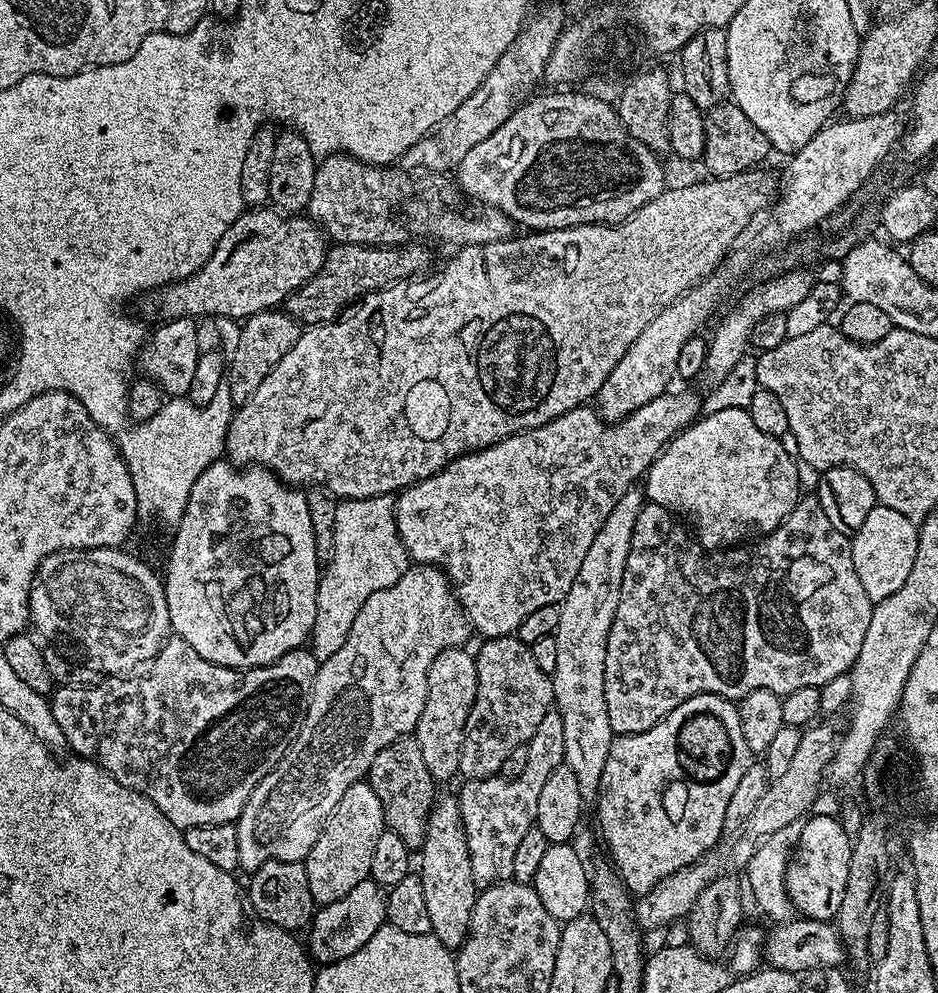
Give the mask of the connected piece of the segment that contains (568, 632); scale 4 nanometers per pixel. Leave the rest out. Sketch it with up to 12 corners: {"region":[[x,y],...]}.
{"region":[[636,486],[618,498],[554,633],[564,763],[586,802],[614,739],[604,693]]}

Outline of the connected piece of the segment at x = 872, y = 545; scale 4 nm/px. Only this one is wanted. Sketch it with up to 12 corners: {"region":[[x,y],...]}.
{"region":[[877,503],[851,537],[873,602],[902,590],[917,521]]}

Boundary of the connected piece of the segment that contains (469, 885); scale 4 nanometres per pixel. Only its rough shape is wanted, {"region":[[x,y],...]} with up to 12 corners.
{"region":[[455,795],[418,849],[431,935],[460,949],[478,885]]}

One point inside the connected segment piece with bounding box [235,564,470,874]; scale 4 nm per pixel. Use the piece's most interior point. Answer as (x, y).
(372, 691)

